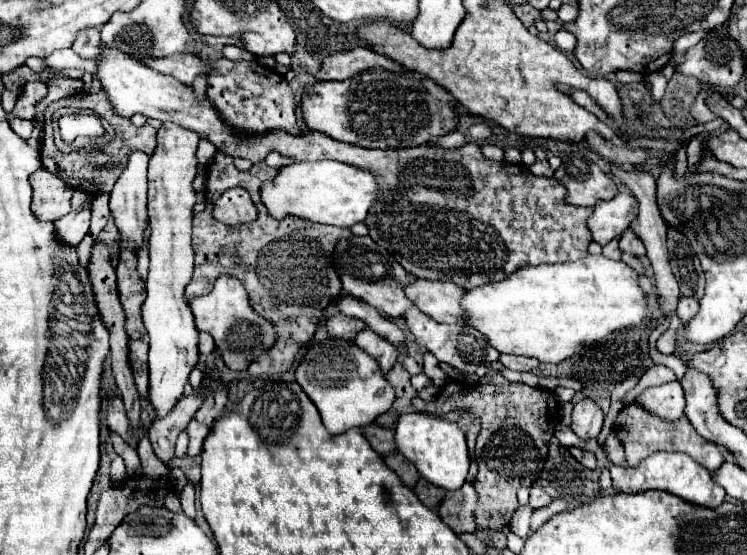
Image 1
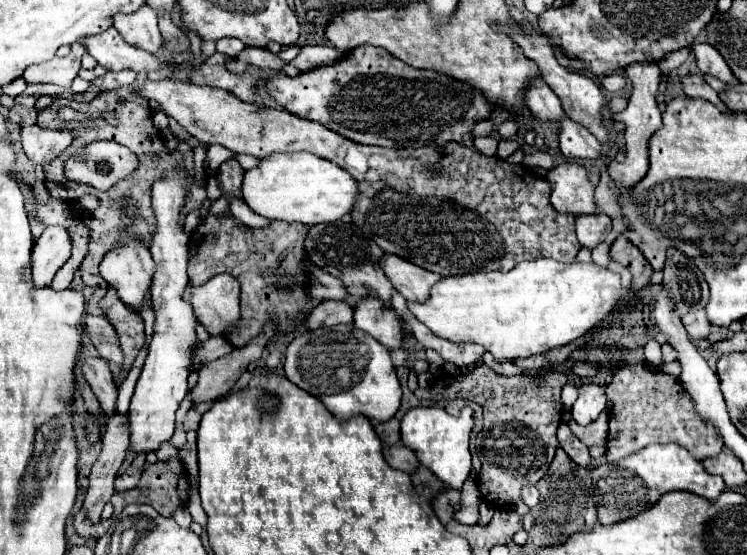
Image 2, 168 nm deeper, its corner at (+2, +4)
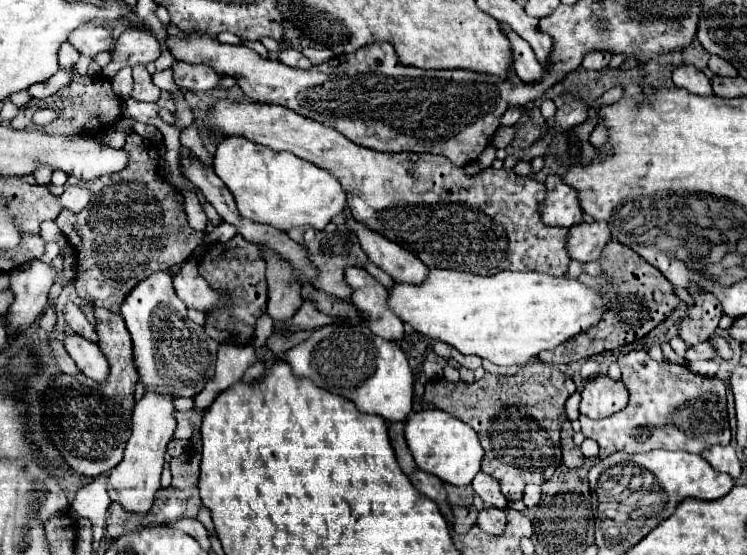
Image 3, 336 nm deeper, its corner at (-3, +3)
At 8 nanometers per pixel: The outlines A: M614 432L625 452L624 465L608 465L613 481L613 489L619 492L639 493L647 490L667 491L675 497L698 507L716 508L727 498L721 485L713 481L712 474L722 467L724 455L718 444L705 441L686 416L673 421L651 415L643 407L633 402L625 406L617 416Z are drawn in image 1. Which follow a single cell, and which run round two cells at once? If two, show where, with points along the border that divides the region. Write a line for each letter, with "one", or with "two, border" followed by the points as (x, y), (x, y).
A: two, border (625, 464), (635, 466), (646, 456), (659, 450), (681, 451), (689, 454), (711, 474)

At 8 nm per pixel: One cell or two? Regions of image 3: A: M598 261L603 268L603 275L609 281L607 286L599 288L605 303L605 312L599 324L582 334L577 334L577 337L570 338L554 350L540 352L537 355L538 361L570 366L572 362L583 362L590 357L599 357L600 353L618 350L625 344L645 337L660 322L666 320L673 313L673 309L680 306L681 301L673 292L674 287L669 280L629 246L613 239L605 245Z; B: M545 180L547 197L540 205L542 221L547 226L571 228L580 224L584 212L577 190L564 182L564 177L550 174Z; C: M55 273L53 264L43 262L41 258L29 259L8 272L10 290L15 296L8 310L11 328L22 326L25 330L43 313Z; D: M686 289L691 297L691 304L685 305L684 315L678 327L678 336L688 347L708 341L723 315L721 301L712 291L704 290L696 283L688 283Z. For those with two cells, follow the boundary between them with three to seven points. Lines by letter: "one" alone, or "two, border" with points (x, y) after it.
A: one
B: one
C: one
D: one

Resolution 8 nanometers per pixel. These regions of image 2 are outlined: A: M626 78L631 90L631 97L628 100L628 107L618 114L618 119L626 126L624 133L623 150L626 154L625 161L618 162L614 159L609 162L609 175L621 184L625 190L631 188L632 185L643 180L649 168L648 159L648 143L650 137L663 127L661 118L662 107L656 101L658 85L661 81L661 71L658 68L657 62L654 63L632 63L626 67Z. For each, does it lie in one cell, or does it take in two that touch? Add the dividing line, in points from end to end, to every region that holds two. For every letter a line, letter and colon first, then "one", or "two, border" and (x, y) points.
A: one

